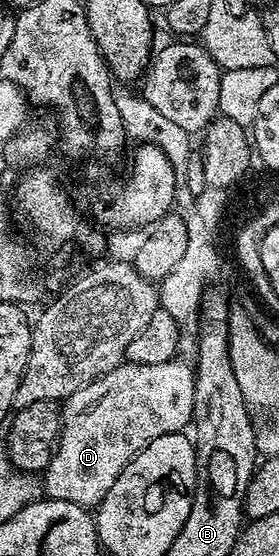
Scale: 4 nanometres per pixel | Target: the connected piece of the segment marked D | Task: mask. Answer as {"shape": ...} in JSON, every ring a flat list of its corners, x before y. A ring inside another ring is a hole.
{"shape":[[181,359,165,363,122,362,113,371,64,398,60,406,60,432,50,463,43,471,43,489,50,500,73,502,91,509,97,506,123,467,151,441,163,434,182,432,192,422,195,409,195,374]]}

